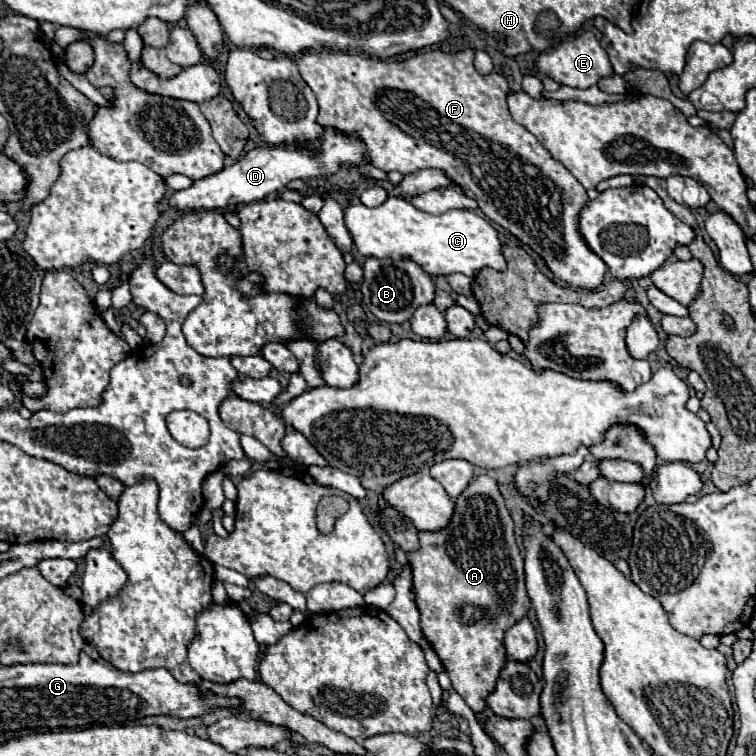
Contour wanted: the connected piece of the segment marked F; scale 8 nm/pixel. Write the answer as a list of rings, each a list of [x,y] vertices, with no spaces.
[[[463,48],[457,52],[445,52],[445,50],[421,50],[415,52],[411,58],[407,60],[379,60],[379,58],[371,58],[371,56],[363,56],[363,54],[349,54],[349,52],[305,52],[299,60],[299,74],[301,78],[309,84],[309,88],[313,90],[313,94],[317,96],[319,102],[319,116],[317,122],[321,126],[331,126],[331,128],[339,128],[339,132],[347,132],[347,136],[359,136],[359,140],[363,140],[365,148],[367,148],[367,158],[373,166],[381,168],[383,172],[391,172],[397,170],[401,174],[411,174],[423,168],[439,168],[441,172],[445,172],[445,176],[451,176],[451,180],[471,198],[475,198],[479,202],[479,208],[483,210],[483,214],[497,222],[499,226],[507,228],[511,234],[515,234],[523,244],[531,246],[549,266],[549,270],[559,278],[565,280],[569,286],[581,286],[581,288],[597,288],[603,282],[605,270],[607,266],[603,264],[603,260],[599,256],[595,256],[595,252],[591,252],[591,248],[587,248],[587,244],[583,244],[583,236],[579,236],[579,212],[583,212],[583,208],[587,208],[587,204],[591,202],[587,196],[587,190],[579,184],[579,180],[575,180],[575,176],[571,176],[571,172],[567,172],[567,168],[563,168],[563,164],[559,164],[559,160],[555,160],[541,144],[535,136],[531,136],[531,132],[527,132],[527,128],[523,128],[521,124],[515,124],[515,120],[511,120],[509,108],[507,108],[507,94],[509,94],[509,82],[505,80],[503,74],[499,74],[497,70],[491,70],[487,76],[479,74],[473,66],[473,48]]]

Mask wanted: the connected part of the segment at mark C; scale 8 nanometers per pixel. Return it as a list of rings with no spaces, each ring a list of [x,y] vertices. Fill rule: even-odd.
[[[389,196],[377,208],[367,208],[363,204],[349,206],[345,210],[345,224],[347,224],[347,230],[353,236],[353,242],[355,242],[357,250],[363,256],[377,256],[377,258],[387,258],[389,256],[393,260],[411,258],[413,262],[417,262],[431,276],[439,276],[439,274],[449,276],[449,274],[461,272],[469,278],[473,278],[475,274],[479,274],[481,268],[495,268],[495,270],[507,268],[507,260],[503,256],[503,244],[499,240],[499,232],[495,230],[495,226],[485,216],[479,216],[475,210],[449,210],[445,214],[435,216],[435,214],[417,210],[413,204],[409,204],[403,198]]]

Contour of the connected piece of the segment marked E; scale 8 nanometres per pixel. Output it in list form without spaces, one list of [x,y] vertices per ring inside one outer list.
[[[581,32],[575,38],[561,42],[551,52],[541,54],[535,64],[537,64],[539,72],[543,72],[543,74],[551,76],[555,82],[559,82],[563,86],[571,86],[571,88],[589,88],[589,86],[595,86],[597,80],[609,78],[615,74],[607,52],[601,48],[599,40],[591,32]]]

